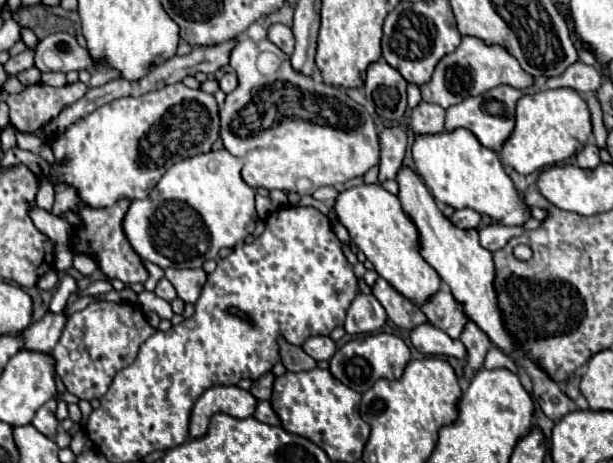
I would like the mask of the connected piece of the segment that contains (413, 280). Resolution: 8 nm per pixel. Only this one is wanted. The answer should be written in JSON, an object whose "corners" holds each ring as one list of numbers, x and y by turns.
{"corners":[[362,183,358,187,338,191,334,211,338,221,348,229,352,241,374,265,378,275,384,277,404,297,420,305,430,297,430,293,436,293,440,289,438,273,420,255,418,229,402,211,402,205,396,195,392,195,378,183]]}

